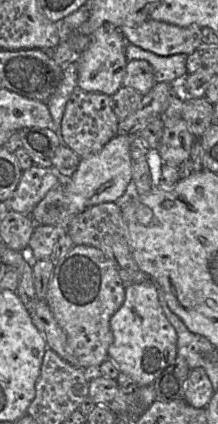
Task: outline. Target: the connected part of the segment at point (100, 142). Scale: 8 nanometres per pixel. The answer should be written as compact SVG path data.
M78 87L69 97L61 122L66 145L80 158L99 152L113 137L118 135L119 120L112 109L112 97L96 92L86 92Z

